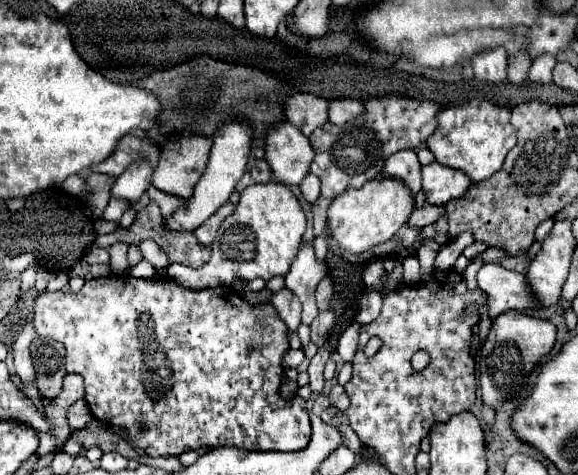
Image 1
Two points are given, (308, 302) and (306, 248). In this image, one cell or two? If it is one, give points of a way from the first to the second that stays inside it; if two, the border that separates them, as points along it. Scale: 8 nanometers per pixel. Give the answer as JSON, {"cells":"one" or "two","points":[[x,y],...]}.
{"cells":"one","points":[[314,275]]}

